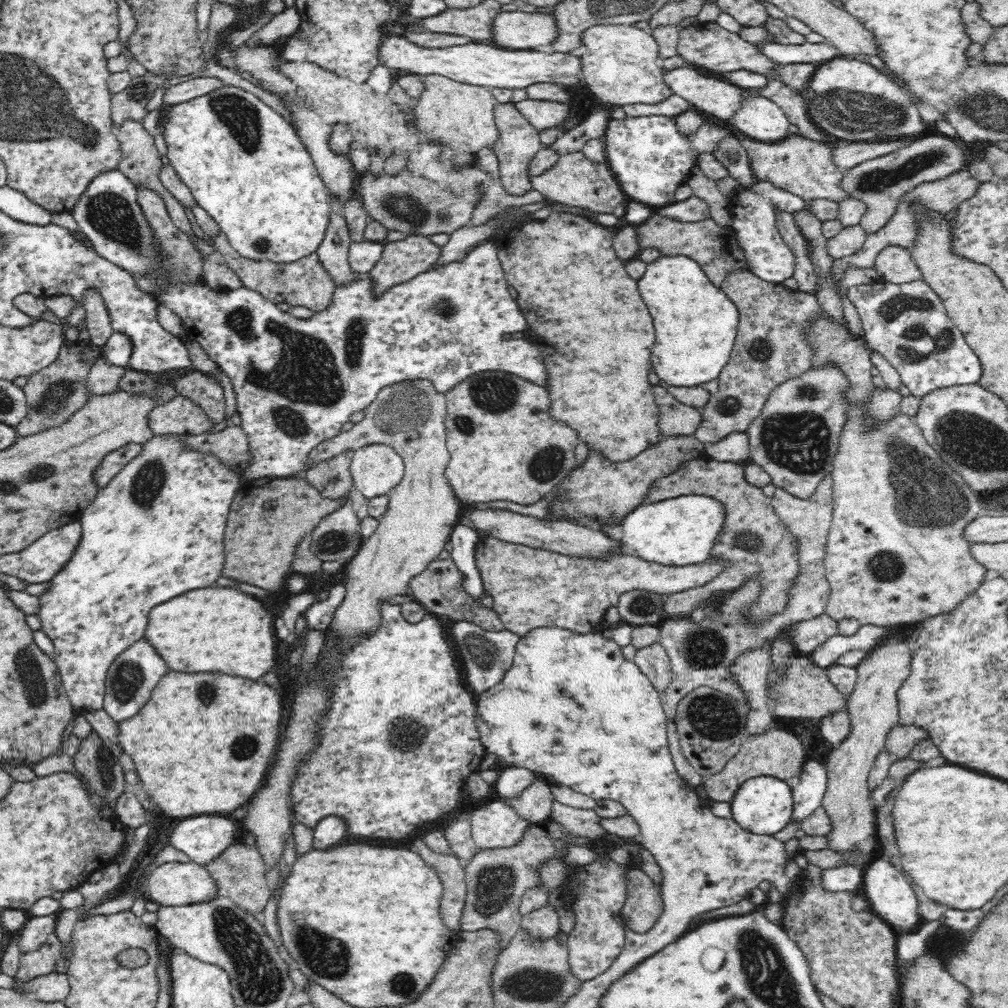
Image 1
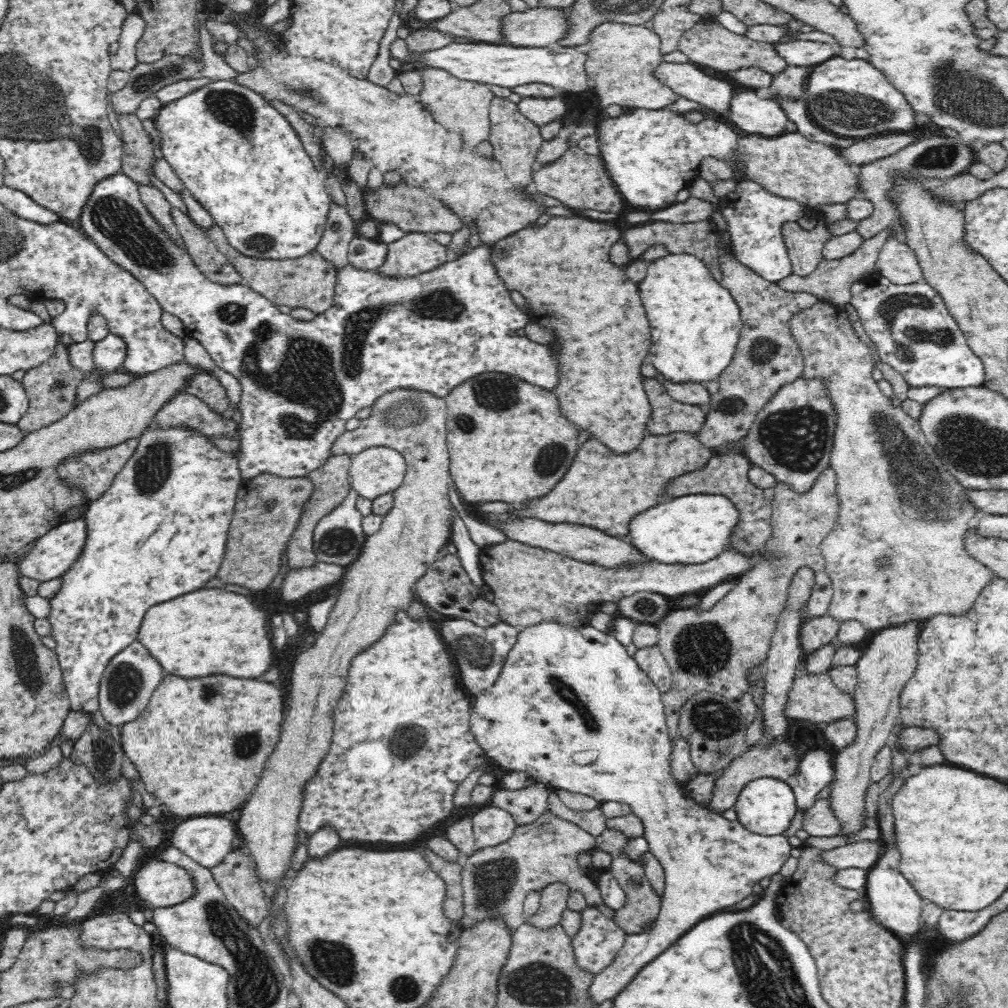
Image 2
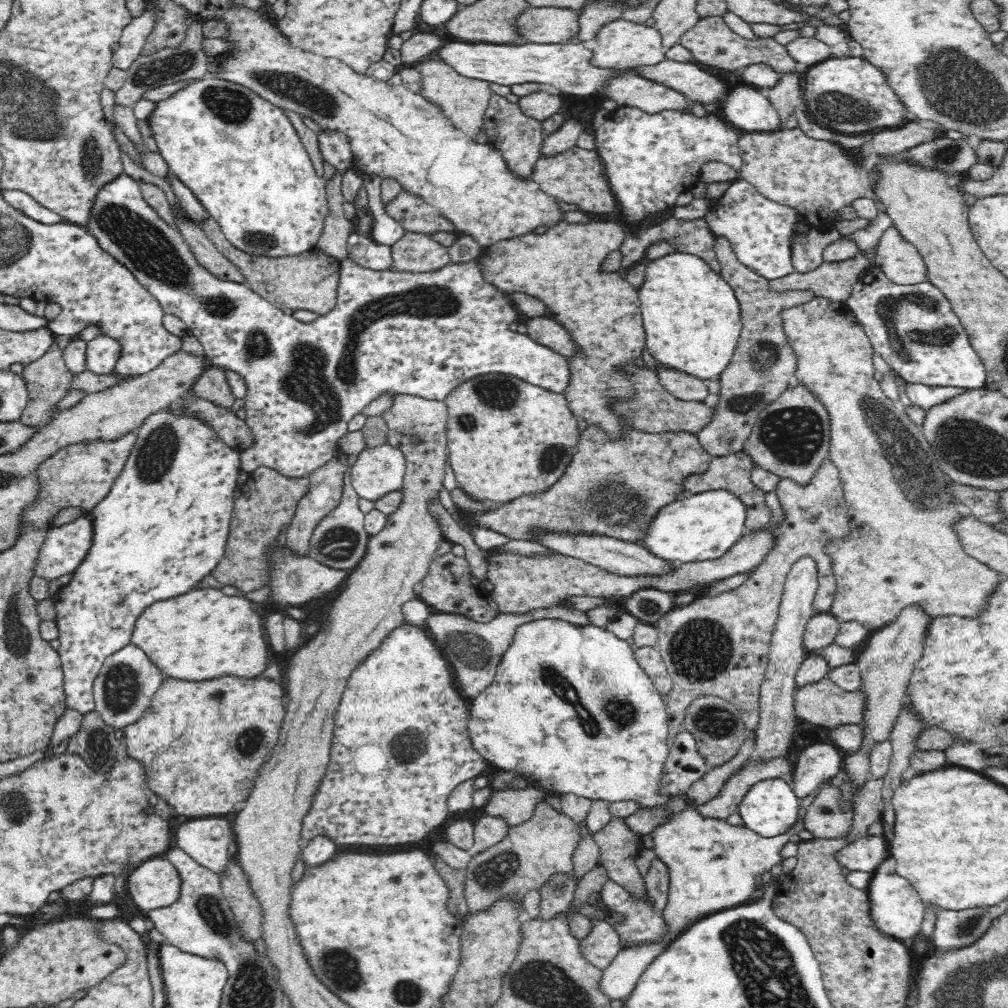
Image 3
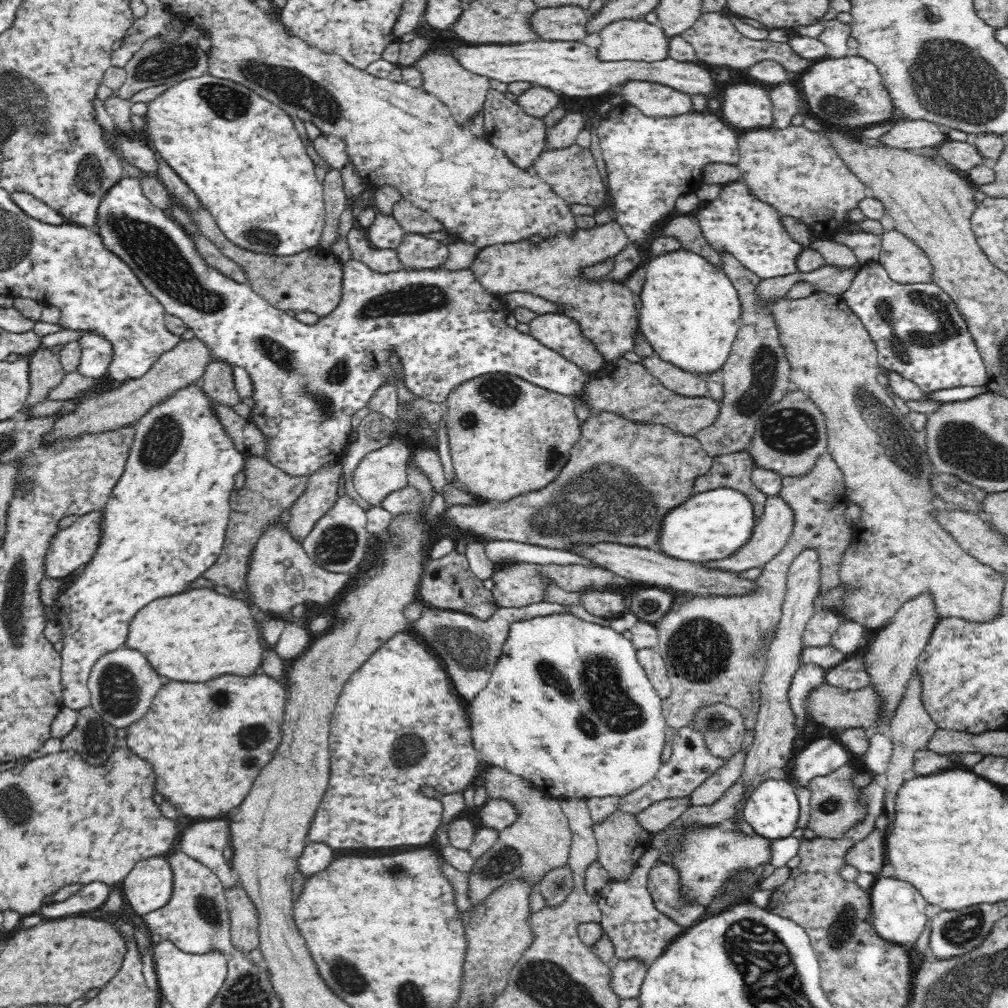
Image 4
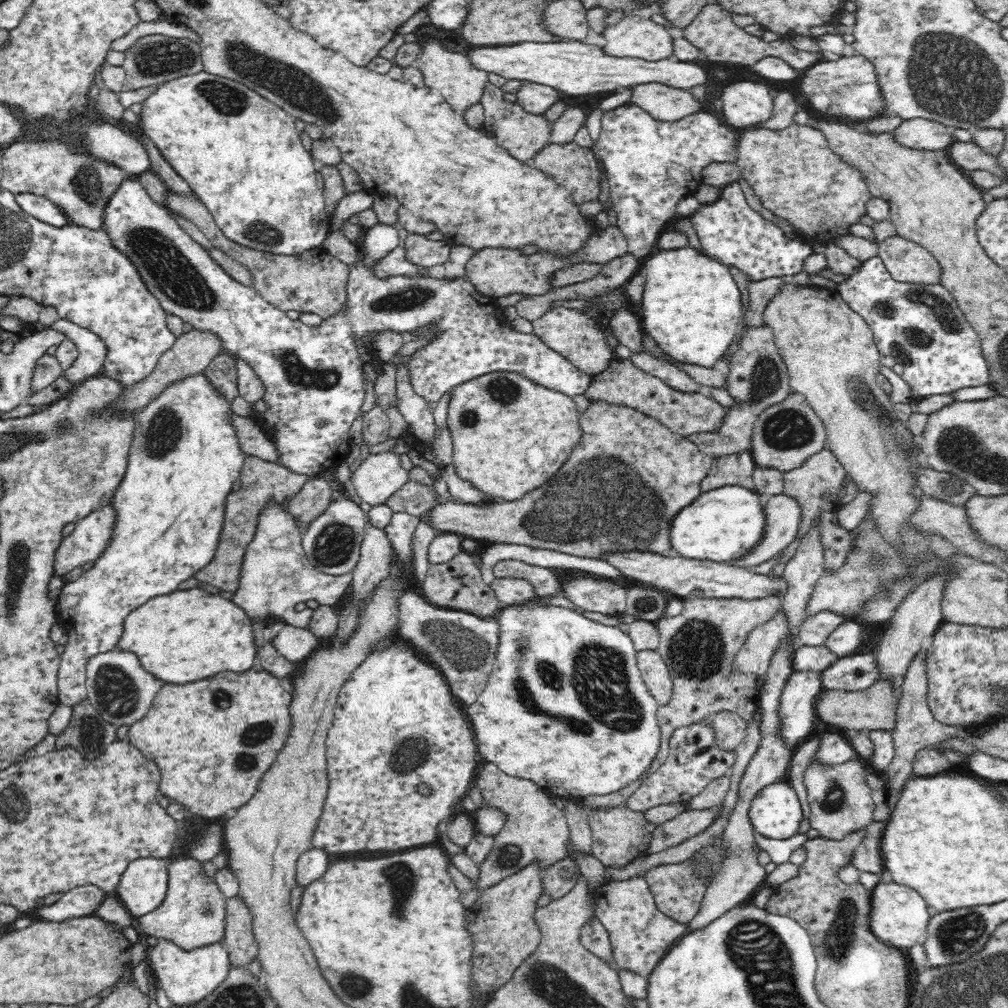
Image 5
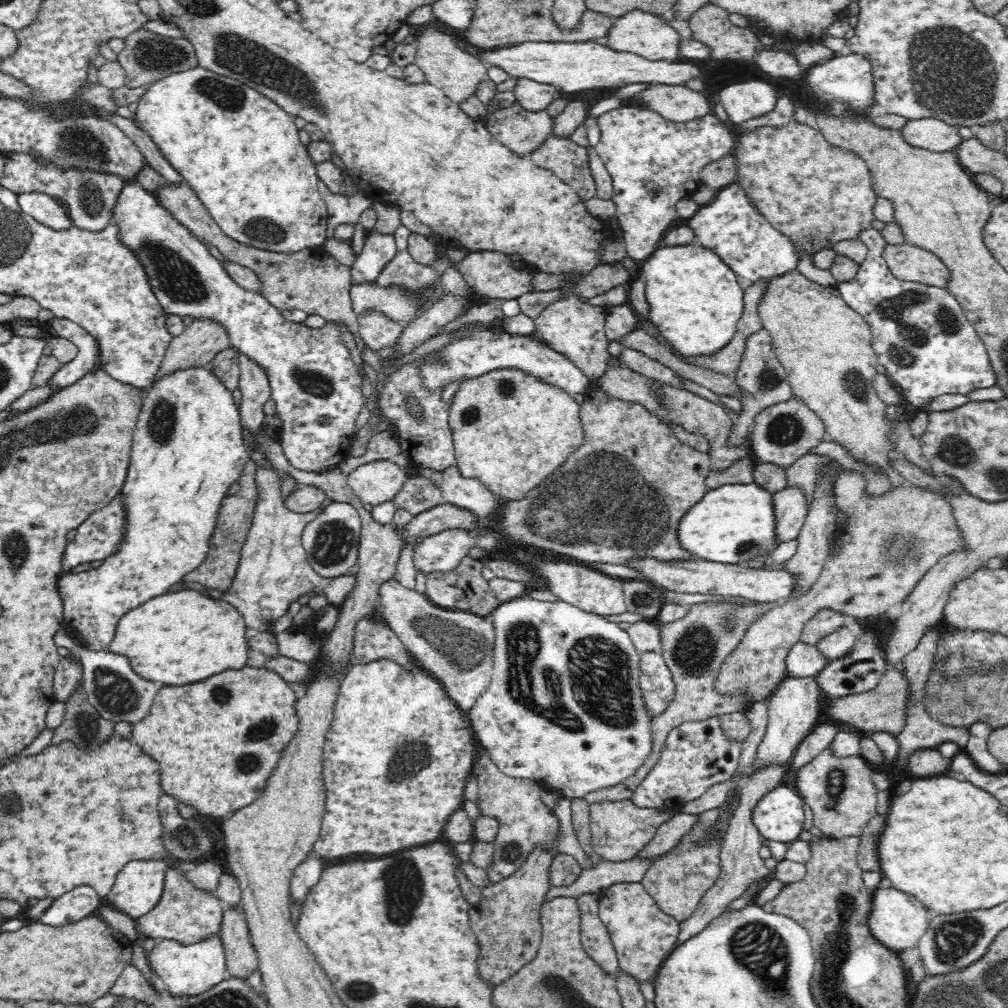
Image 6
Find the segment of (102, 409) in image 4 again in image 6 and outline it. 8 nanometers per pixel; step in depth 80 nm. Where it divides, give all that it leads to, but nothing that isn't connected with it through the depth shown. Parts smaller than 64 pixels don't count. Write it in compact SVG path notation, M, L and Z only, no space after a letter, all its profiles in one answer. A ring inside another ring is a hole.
M195 321L170 341L150 386L140 389L146 394L163 376L190 367L204 367L214 363L215 356L230 347L228 335L216 321Z

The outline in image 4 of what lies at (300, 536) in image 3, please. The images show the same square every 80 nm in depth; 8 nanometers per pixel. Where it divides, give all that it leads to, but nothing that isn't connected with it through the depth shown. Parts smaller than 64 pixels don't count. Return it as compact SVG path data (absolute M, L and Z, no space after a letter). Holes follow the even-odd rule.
M338 462L325 465L309 477L306 491L290 508L290 520L286 525L288 533L298 545L303 546L303 540L318 519L336 506L341 476L343 464Z

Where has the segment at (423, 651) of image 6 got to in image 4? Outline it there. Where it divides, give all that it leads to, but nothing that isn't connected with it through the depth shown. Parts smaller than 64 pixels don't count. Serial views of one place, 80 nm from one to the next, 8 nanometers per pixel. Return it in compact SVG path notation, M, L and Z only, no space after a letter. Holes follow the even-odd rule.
M542 601L524 608L499 608L492 617L483 621L469 614L436 609L426 604L422 616L410 624L410 629L415 631L424 642L427 642L427 645L442 660L455 691L462 700L467 702L473 699L483 688L486 688L495 662L498 662L504 643L507 641L509 626L537 616L553 614L574 615L564 605Z

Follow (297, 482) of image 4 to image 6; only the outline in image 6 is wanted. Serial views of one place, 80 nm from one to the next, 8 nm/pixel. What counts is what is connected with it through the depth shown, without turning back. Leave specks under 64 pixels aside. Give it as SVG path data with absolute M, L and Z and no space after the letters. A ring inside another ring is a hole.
M249 459L246 462L242 475L238 480L238 493L222 500L222 506L220 506L220 511L215 522L215 529L211 536L210 548L207 557L204 559L204 564L198 566L193 572L190 572L183 580L188 583L200 582L200 584L204 584L209 589L220 591L227 591L232 586L232 581L236 578L240 562L241 548L247 541L253 514L258 500L260 500L260 493L258 493L255 481L258 470L260 470L260 467L258 467L256 461Z

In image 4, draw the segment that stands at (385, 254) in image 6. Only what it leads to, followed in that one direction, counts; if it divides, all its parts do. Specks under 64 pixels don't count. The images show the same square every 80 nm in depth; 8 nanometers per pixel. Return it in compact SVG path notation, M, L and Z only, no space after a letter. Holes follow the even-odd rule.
M368 183L365 190L369 192L367 205L372 207L376 213L374 222L371 224L369 229L366 230L368 240L374 248L395 249L398 244L402 242L404 236L406 236L405 231L400 227L399 222L394 218L394 216L382 214L379 211L379 208L375 206L373 196L376 193L377 188Z

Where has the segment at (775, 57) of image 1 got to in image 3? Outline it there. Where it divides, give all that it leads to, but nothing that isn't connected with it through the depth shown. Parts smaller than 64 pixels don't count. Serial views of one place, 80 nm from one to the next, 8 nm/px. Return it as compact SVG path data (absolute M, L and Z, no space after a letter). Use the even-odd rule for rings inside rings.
M800 37L785 45L786 51L803 69L831 57L830 46L814 37Z

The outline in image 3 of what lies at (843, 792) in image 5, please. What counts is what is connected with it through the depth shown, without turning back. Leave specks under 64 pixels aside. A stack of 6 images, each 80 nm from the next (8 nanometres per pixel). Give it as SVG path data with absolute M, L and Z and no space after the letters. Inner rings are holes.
M828 781L820 784L818 795L810 804L803 820L804 828L808 830L808 832L811 832L815 838L826 840L838 839L851 829L853 812L842 811L842 809L840 809L840 805L838 805L838 796L840 796L839 788L830 786Z

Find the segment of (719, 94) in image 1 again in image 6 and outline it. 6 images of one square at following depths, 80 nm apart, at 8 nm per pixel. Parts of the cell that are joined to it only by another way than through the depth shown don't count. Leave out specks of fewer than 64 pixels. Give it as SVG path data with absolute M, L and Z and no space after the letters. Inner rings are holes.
M594 41L584 42L523 42L510 47L478 52L478 59L487 67L498 67L514 78L528 78L539 84L554 86L564 93L576 94L587 90L619 89L628 84L660 83L686 86L688 81L701 78L700 69L678 60L651 61L634 53L618 52Z

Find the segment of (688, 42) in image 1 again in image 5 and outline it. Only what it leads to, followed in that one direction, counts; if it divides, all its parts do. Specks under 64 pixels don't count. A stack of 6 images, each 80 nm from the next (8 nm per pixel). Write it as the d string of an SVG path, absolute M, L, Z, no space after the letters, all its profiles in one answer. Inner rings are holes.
M704 5L694 22L682 32L688 42L698 47L704 56L704 59L712 62L723 62L726 64L735 64L735 66L751 67L764 57L776 57L784 59L790 67L798 72L803 72L812 65L823 59L821 54L810 53L794 48L788 41L766 42L762 38L751 36L738 28L733 22L733 14L723 8L722 5Z

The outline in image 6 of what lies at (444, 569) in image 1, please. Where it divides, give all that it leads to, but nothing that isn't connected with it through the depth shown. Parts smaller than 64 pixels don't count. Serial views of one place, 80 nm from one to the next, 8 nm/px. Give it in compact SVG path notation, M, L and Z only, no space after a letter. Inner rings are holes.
M468 555L462 558L454 570L446 573L429 573L425 582L425 595L435 605L444 609L470 611L477 615L490 615L501 602L496 598L489 582L481 574L483 560L473 559Z

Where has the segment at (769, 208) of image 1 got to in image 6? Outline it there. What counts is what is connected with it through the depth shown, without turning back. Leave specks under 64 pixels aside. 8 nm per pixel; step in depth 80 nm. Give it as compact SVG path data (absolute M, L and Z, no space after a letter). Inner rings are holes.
M732 183L727 185L726 187L718 190L717 195L714 197L714 200L712 202L707 203L706 205L700 206L700 208L691 216L688 218L688 226L693 230L695 235L695 243L702 245L702 247L706 247L706 249L710 249L712 253L718 255L728 265L734 272L738 272L737 275L740 275L744 278L748 278L748 280L751 280L753 282L760 281L762 278L764 279L770 279L772 277L777 277L778 275L782 276L784 273L789 273L790 271L793 271L794 269L797 269L798 263L800 262L800 259L803 257L804 253L809 252L801 252L799 248L795 245L795 242L793 242L792 239L788 239L786 235L782 234L782 232L778 231L778 228L774 228L768 220L766 220L762 214L758 213L757 211L754 211L754 207L750 205L750 200L747 197L747 194L745 193L745 190L742 190L742 187L738 183Z

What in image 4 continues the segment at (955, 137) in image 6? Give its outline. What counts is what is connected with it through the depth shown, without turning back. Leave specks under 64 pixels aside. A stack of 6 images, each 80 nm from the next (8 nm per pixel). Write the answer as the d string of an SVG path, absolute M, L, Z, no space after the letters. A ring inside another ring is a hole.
M899 119L888 132L879 132L875 135L880 145L909 151L940 146L948 139L947 129L922 119Z

